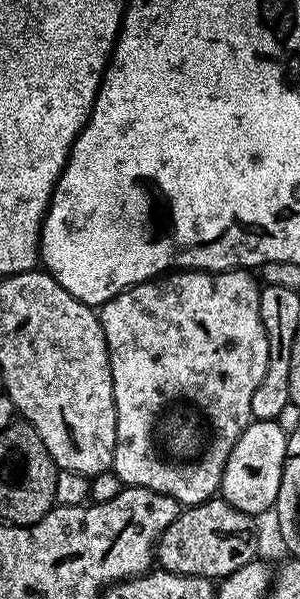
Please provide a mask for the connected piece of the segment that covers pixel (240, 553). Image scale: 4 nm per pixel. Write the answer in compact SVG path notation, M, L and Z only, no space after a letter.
M221 496L209 498L199 506L187 506L158 538L156 562L168 572L207 580L226 580L242 570L258 550L255 515L232 508Z

